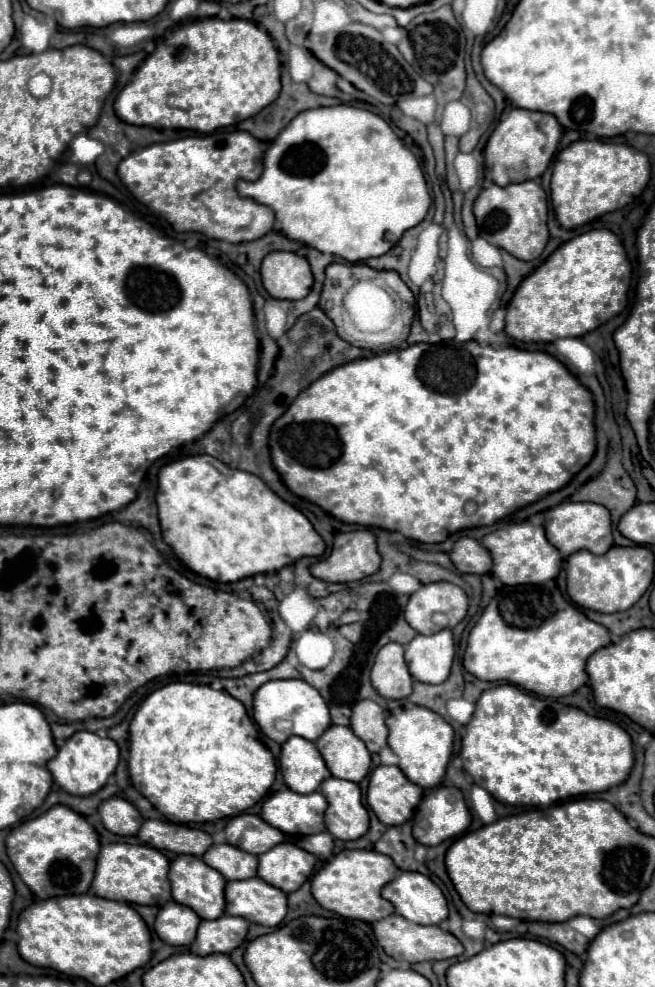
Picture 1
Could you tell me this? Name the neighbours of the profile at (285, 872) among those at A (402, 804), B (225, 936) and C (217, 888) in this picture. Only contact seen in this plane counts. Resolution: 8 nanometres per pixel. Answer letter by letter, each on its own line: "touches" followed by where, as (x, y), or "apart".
A: apart
B: apart
C: apart

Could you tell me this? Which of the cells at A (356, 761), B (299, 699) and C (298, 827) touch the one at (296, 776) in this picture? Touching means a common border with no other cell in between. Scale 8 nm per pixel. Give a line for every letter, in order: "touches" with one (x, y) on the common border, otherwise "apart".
A: touches (322, 757)
B: touches (298, 736)
C: touches (300, 792)

